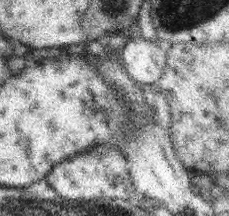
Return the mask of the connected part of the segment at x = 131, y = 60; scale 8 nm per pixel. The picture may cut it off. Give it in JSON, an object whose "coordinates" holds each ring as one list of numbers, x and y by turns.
{"coordinates":[[130,38,122,47,121,58,128,76,144,84,157,83,166,66,166,50,159,41]]}

